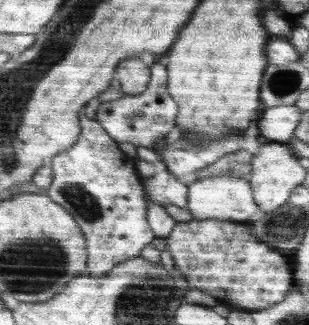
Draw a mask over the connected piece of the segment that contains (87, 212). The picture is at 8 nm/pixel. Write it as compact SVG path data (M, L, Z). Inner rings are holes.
M80 116L83 132L79 140L66 152L54 156L48 164L54 181L46 195L68 208L71 216L80 220L84 236L88 236L87 270L90 276L104 276L124 260L136 259L154 240L148 220L149 202L144 198L144 188L139 172L99 122Z

